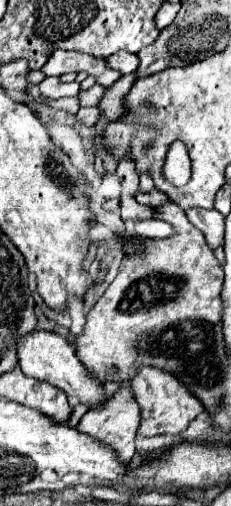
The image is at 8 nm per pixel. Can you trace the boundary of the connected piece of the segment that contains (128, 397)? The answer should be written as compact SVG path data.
M120 386L112 394L112 398L108 398L108 404L100 404L100 408L90 408L84 414L84 418L78 424L78 430L112 446L118 452L118 458L124 464L128 464L134 456L134 438L136 438L138 426L140 426L140 406L136 404L134 392L130 386Z

